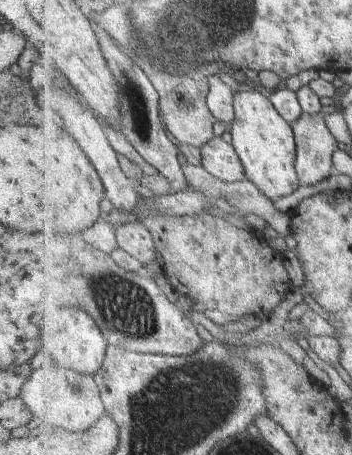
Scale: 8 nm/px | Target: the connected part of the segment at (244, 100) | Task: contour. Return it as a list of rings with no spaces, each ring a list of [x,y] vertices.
[[[259,90],[240,91],[235,95],[236,117],[230,126],[232,145],[244,164],[245,174],[264,195],[277,200],[289,196],[301,185],[296,163],[296,136],[270,97]]]

